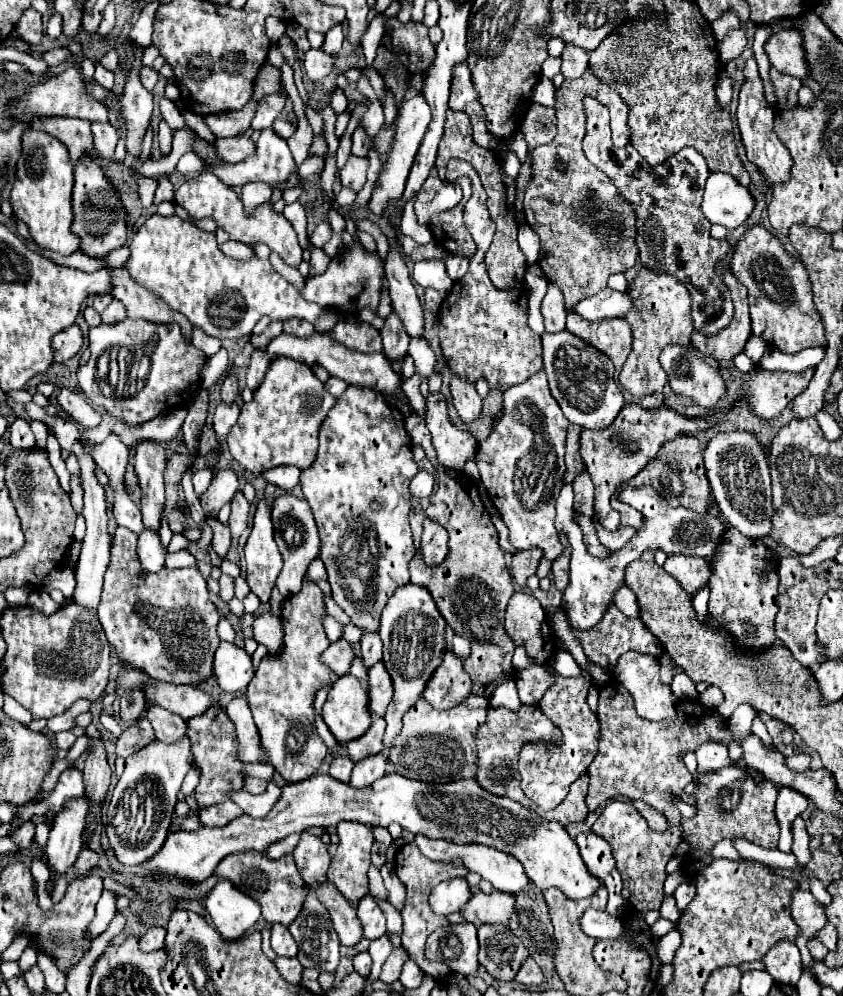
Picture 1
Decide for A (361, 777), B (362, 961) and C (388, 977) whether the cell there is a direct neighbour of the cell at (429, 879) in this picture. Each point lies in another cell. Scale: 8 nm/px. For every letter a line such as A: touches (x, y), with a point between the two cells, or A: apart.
A: apart
B: apart
C: touches (406, 951)

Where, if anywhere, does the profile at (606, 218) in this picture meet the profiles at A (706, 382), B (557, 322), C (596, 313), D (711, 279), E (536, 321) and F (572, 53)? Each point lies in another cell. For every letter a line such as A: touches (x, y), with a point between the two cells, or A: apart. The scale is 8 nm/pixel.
A: apart
B: touches (562, 294)
C: touches (587, 297)
D: touches (603, 171)
E: touches (543, 272)
F: touches (579, 77)

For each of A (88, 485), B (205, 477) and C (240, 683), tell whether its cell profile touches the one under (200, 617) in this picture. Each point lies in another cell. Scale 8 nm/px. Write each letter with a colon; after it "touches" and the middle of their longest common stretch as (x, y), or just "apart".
A: touches (104, 574)
B: apart
C: touches (213, 659)

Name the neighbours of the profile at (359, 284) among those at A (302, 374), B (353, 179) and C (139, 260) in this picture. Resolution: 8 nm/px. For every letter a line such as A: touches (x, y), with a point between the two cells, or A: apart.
A: apart
B: apart
C: touches (313, 302)

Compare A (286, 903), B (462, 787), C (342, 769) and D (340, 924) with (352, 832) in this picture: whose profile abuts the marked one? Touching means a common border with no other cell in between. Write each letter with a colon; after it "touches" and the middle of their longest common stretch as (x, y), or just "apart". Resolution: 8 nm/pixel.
A: apart
B: touches (355, 821)
C: apart
D: touches (340, 892)

